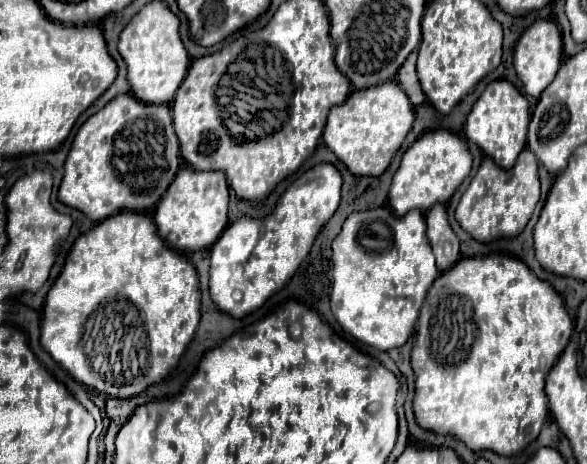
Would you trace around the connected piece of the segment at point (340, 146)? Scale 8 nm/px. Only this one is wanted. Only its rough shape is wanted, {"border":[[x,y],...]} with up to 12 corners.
{"border":[[396,82],[334,106],[326,146],[354,176],[380,176],[414,122]]}

